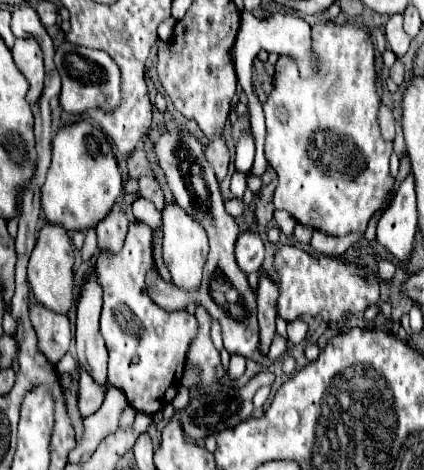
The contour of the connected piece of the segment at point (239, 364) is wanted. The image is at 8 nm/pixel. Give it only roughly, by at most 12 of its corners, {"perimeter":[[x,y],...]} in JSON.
{"perimeter":[[231,354],[227,376],[231,380],[245,372],[245,358]]}

